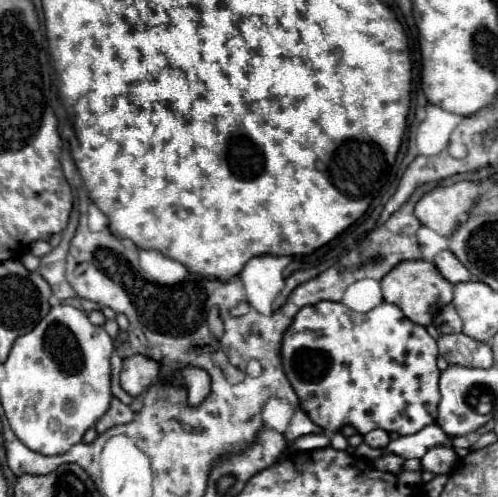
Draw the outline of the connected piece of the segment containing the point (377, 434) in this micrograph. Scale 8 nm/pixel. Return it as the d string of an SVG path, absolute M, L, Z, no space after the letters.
M372 430L372 432L364 434L364 442L372 448L386 448L390 438L388 438L388 432L384 432L384 430Z

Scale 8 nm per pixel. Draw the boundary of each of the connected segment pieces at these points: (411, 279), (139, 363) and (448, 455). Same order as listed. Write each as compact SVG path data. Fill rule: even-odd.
M404 260L398 266L394 266L382 280L382 294L386 302L392 302L400 306L400 310L416 324L428 326L432 324L432 316L440 312L446 304L452 302L452 290L454 286L440 274L436 264L426 262L426 260Z
M134 354L122 360L120 386L130 396L140 396L150 384L156 382L156 376L160 376L160 368L156 368L156 364L152 364L146 356Z
M436 446L430 448L422 458L420 458L420 466L424 472L432 472L432 474L450 474L454 462L456 462L456 452L452 448L446 446Z

